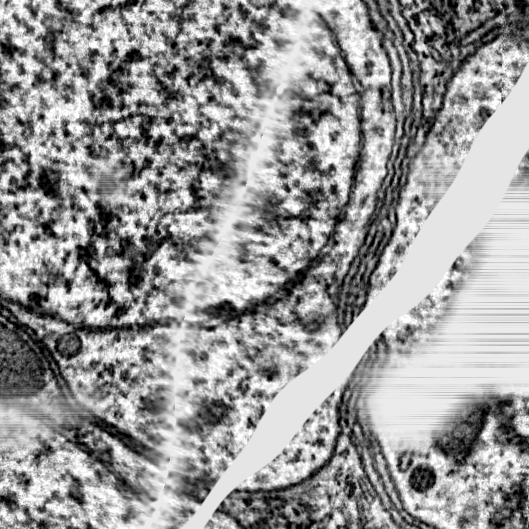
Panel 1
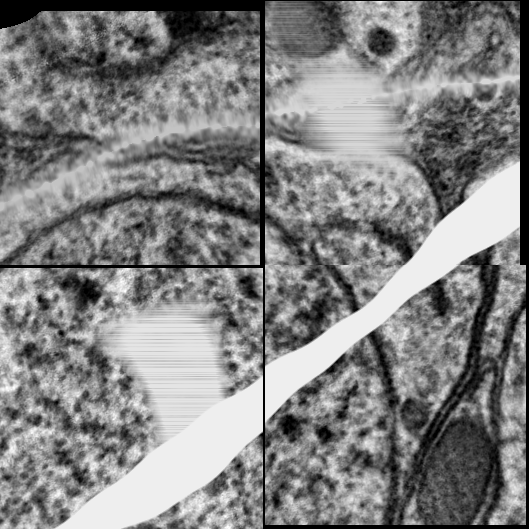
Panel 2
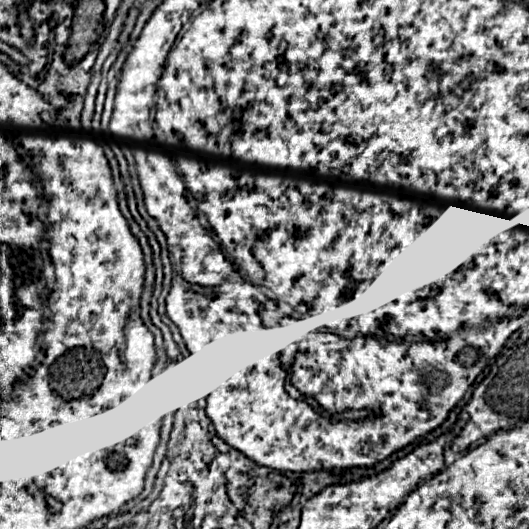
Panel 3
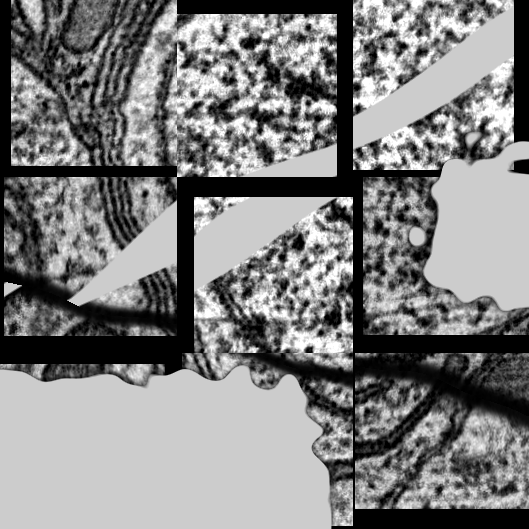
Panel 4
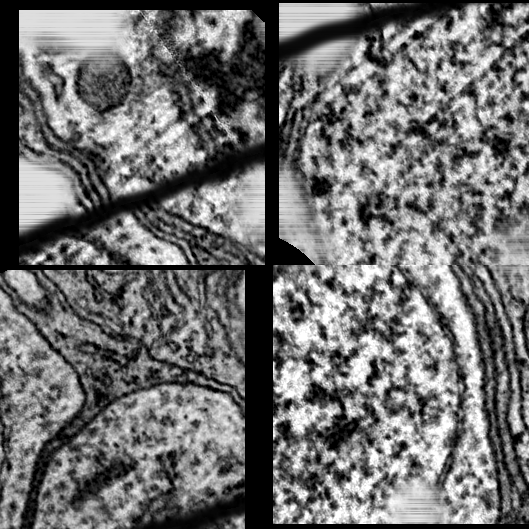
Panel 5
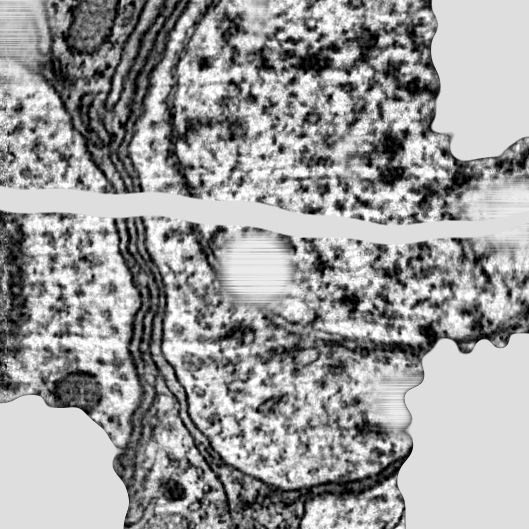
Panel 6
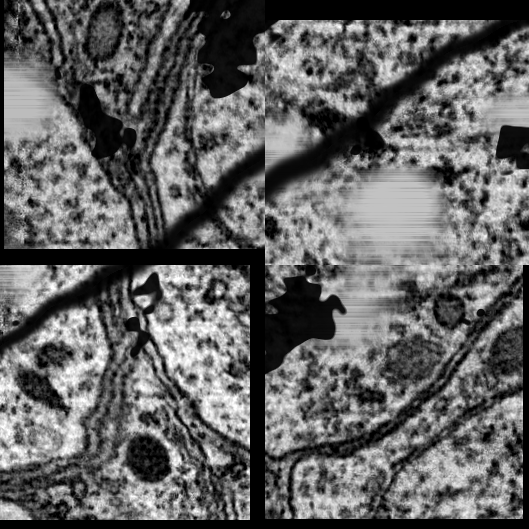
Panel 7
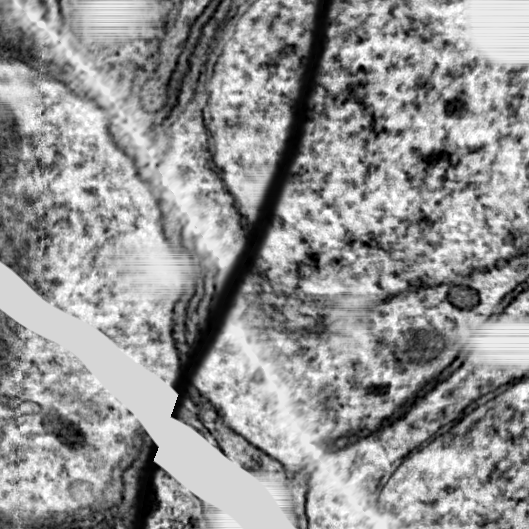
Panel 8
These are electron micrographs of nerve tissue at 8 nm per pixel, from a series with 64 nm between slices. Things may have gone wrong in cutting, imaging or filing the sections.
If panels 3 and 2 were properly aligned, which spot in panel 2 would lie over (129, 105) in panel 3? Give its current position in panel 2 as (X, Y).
(39, 211)

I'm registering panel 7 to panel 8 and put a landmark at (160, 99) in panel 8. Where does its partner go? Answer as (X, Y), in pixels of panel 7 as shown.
(151, 117)

